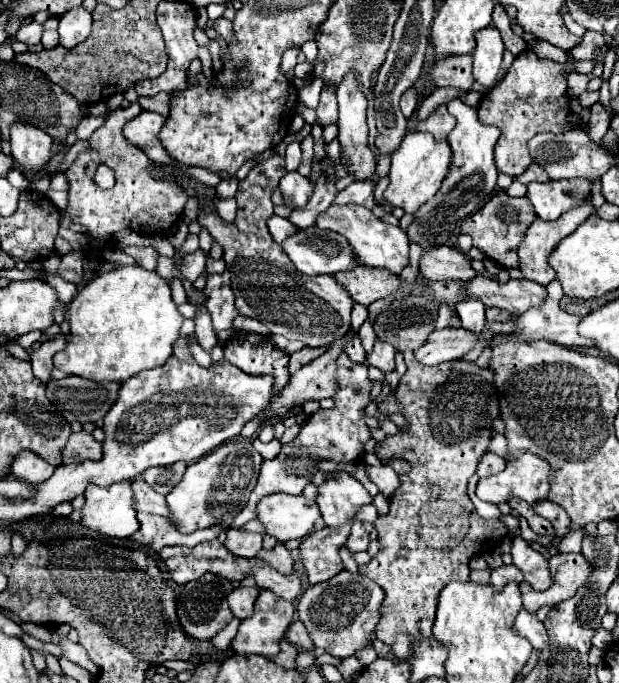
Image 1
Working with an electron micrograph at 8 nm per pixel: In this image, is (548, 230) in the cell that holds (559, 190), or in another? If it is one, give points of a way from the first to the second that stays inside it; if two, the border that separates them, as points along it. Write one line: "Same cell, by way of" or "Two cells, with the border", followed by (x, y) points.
Two cells, with the border (537, 218), (542, 219), (542, 221), (555, 221), (564, 213), (575, 208), (581, 208), (590, 200)

